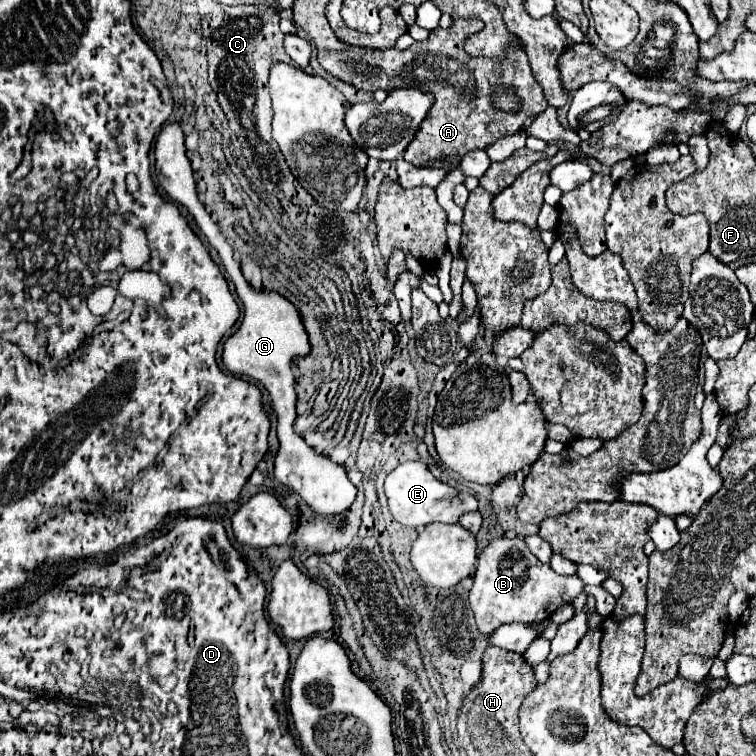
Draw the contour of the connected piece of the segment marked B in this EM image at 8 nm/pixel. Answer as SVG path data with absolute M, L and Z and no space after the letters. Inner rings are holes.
M496 537L478 557L478 569L474 573L474 587L470 589L470 607L476 617L476 625L484 635L492 635L506 623L538 623L548 619L558 607L572 603L584 589L584 581L578 575L564 577L550 569L550 565L536 559L520 537Z

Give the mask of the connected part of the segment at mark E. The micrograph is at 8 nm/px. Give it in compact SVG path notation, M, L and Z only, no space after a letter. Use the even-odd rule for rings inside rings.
M408 461L398 465L384 483L390 511L398 523L404 527L422 527L434 521L440 523L458 523L460 515L466 513L464 497L454 487L438 481L422 461Z

